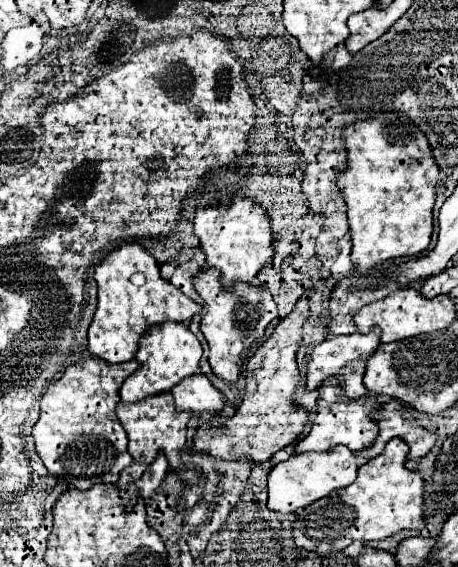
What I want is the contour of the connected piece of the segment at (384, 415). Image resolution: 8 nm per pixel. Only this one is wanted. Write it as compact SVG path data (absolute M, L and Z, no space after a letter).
M388 400L386 404L382 404L382 408L372 416L372 420L378 424L378 438L366 450L354 452L356 458L370 460L374 458L374 454L378 456L384 450L384 444L390 438L402 438L410 446L408 460L416 460L424 458L436 442L436 436L420 428L420 424L410 416L408 408L404 408L398 400Z

